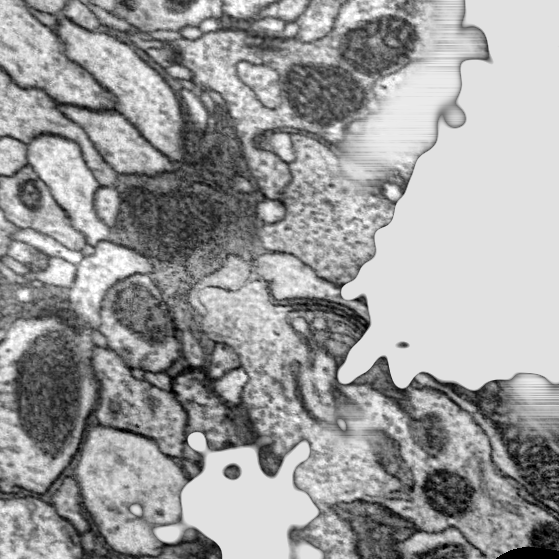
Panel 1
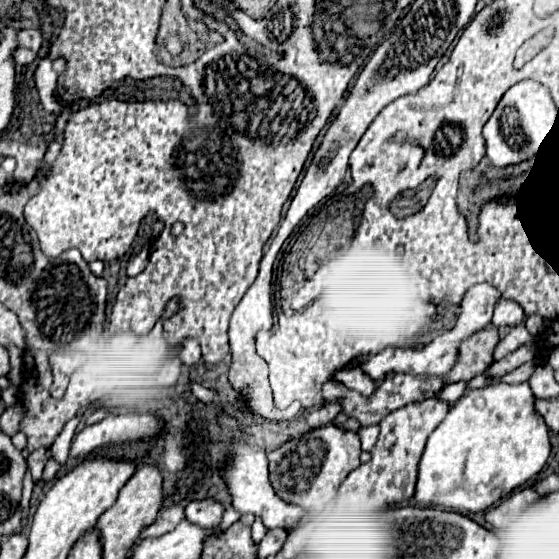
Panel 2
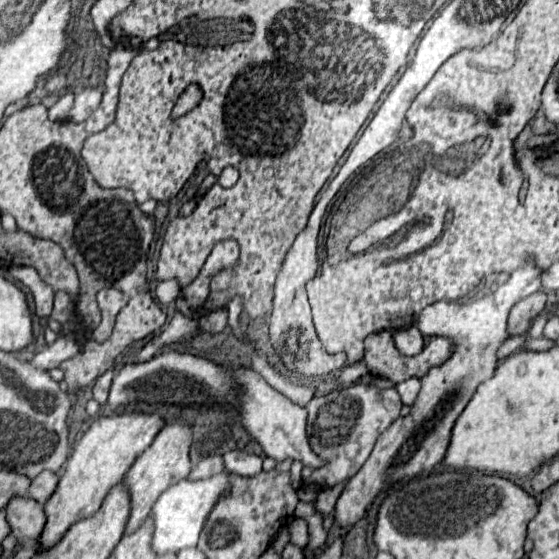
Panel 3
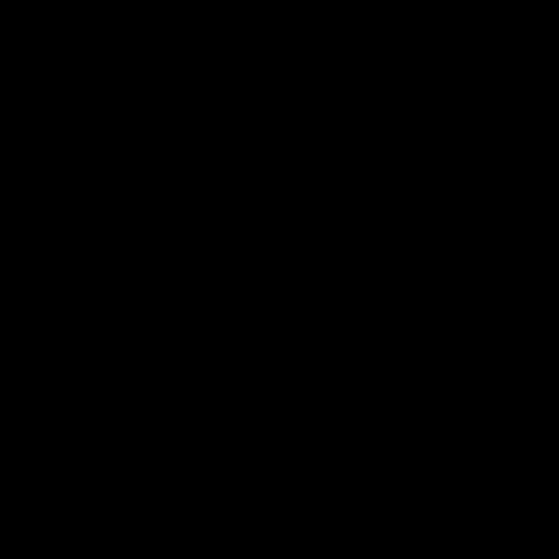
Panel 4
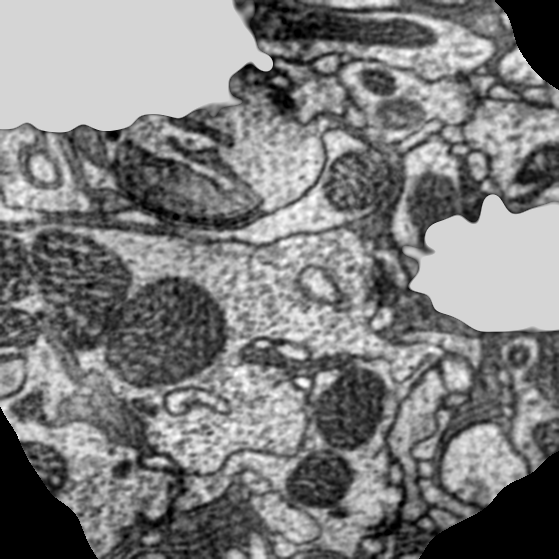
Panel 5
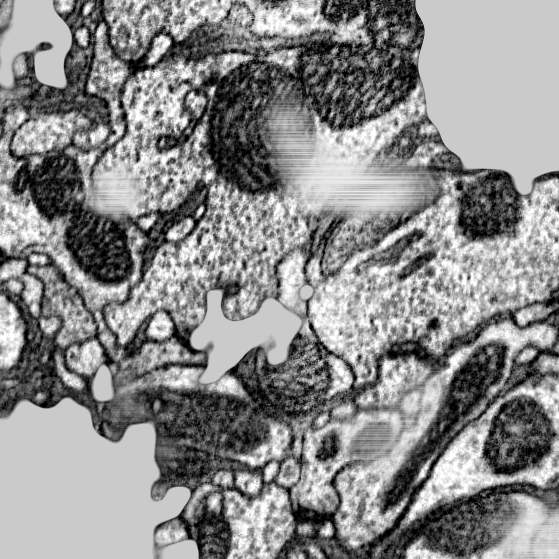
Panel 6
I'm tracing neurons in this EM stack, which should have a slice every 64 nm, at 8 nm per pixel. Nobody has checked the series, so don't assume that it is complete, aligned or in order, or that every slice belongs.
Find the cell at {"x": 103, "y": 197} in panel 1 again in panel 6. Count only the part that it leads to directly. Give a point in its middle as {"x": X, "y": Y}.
{"x": 249, "y": 483}

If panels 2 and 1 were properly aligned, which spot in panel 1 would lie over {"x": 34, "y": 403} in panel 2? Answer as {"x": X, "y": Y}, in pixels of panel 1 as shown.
{"x": 233, "y": 51}

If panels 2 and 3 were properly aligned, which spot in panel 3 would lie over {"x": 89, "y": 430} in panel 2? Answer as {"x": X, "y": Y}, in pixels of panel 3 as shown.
{"x": 130, "y": 373}

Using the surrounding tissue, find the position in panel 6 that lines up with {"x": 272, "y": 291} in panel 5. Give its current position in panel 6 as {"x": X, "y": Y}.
{"x": 243, "y": 244}

